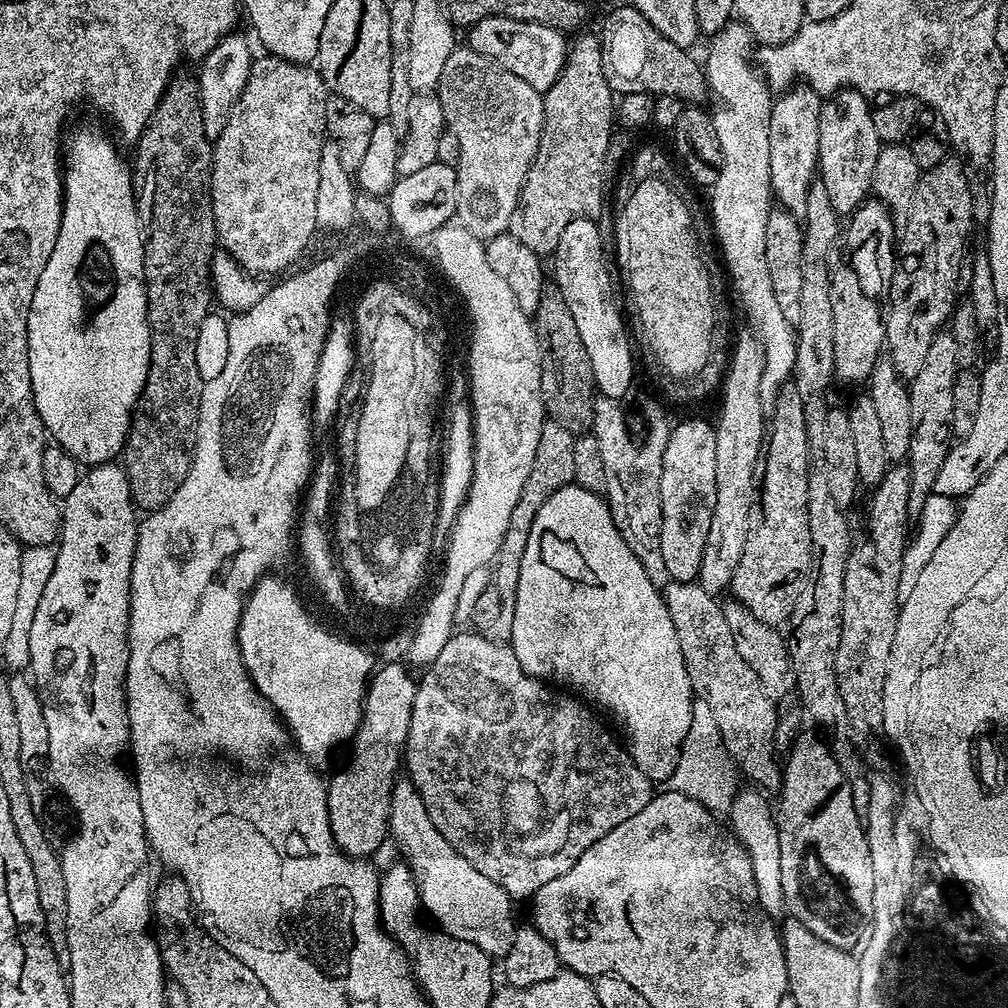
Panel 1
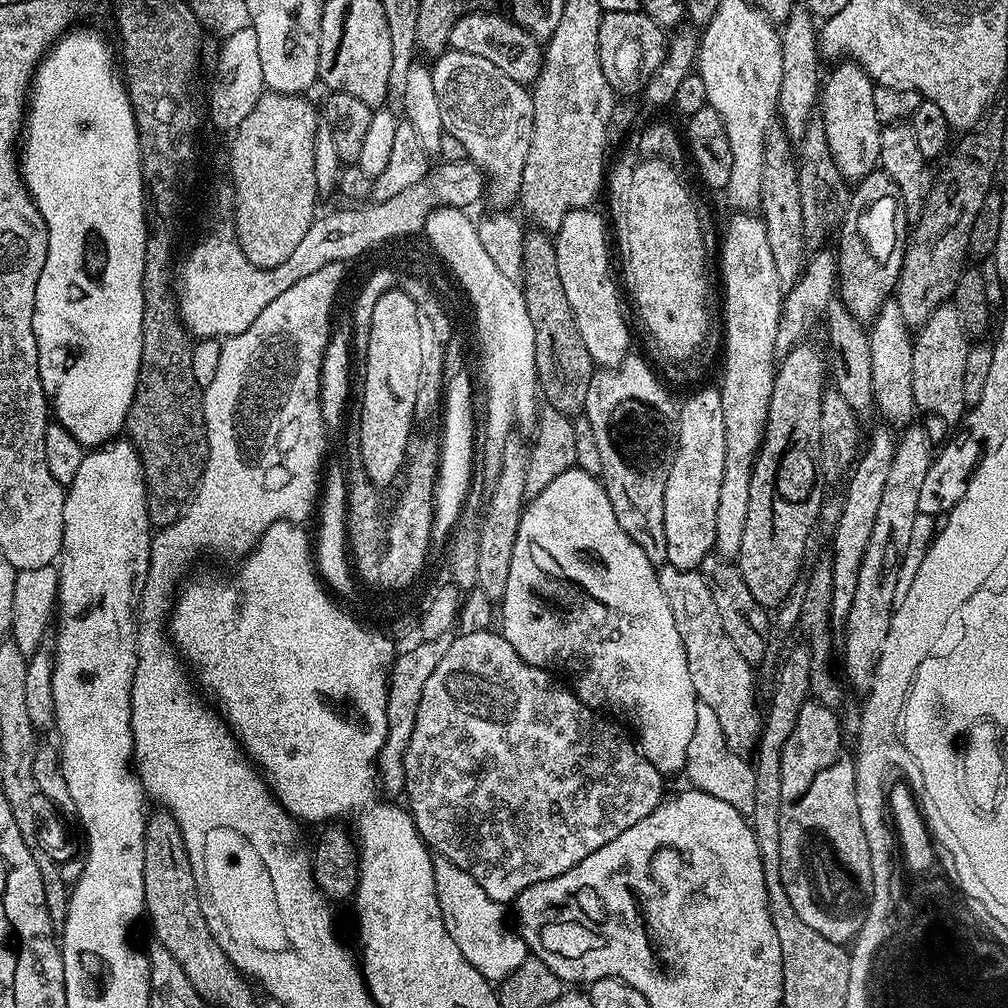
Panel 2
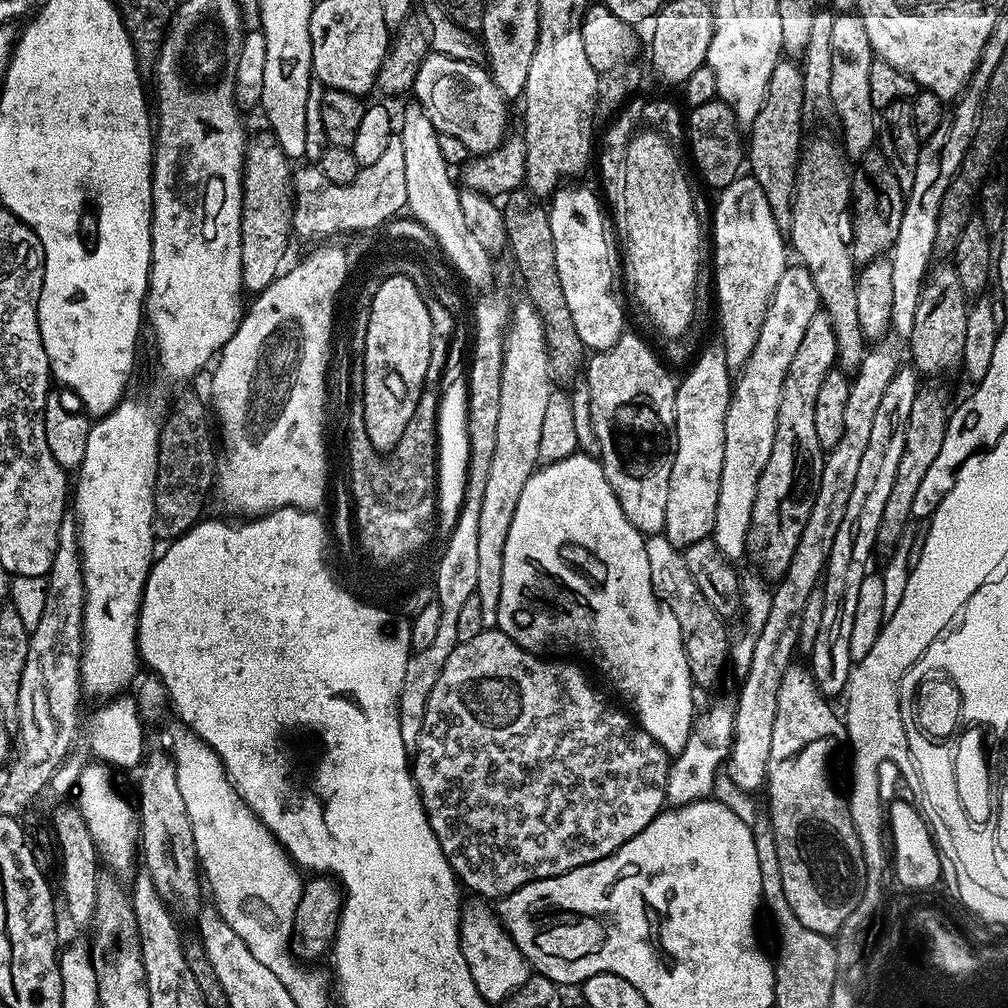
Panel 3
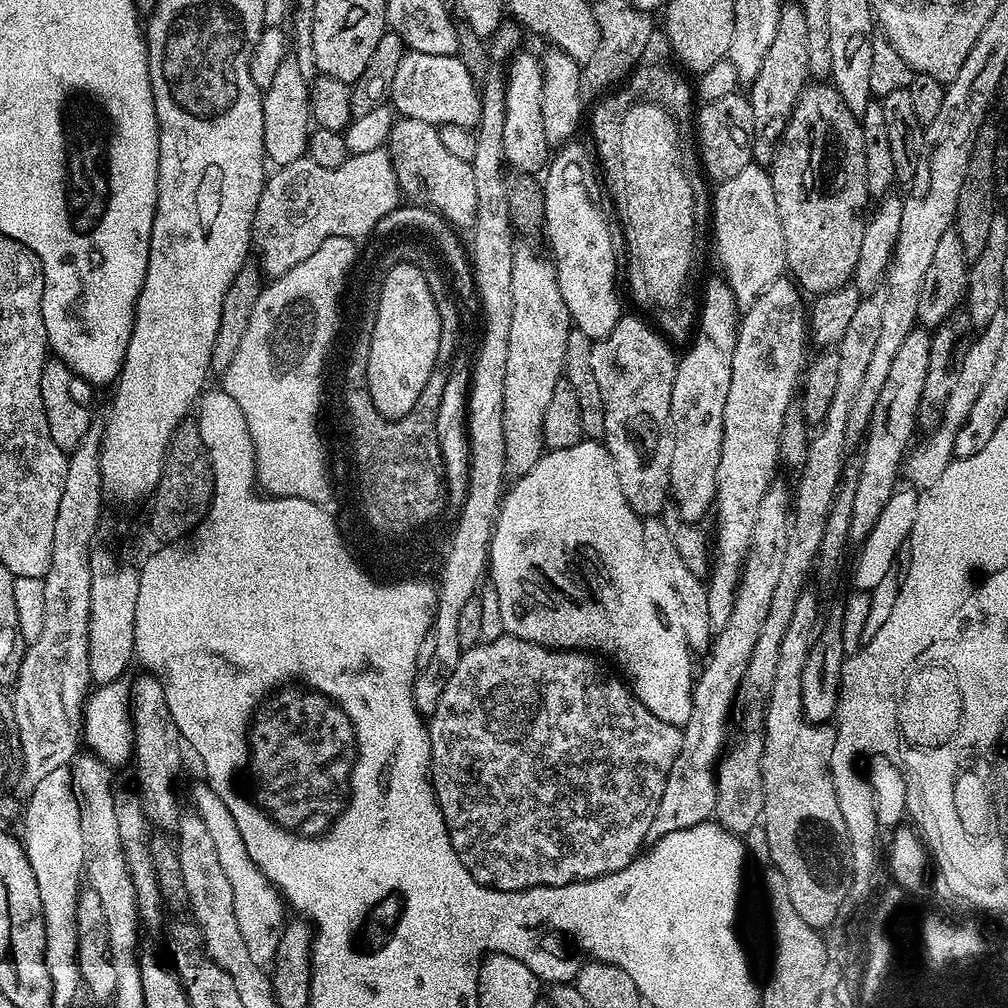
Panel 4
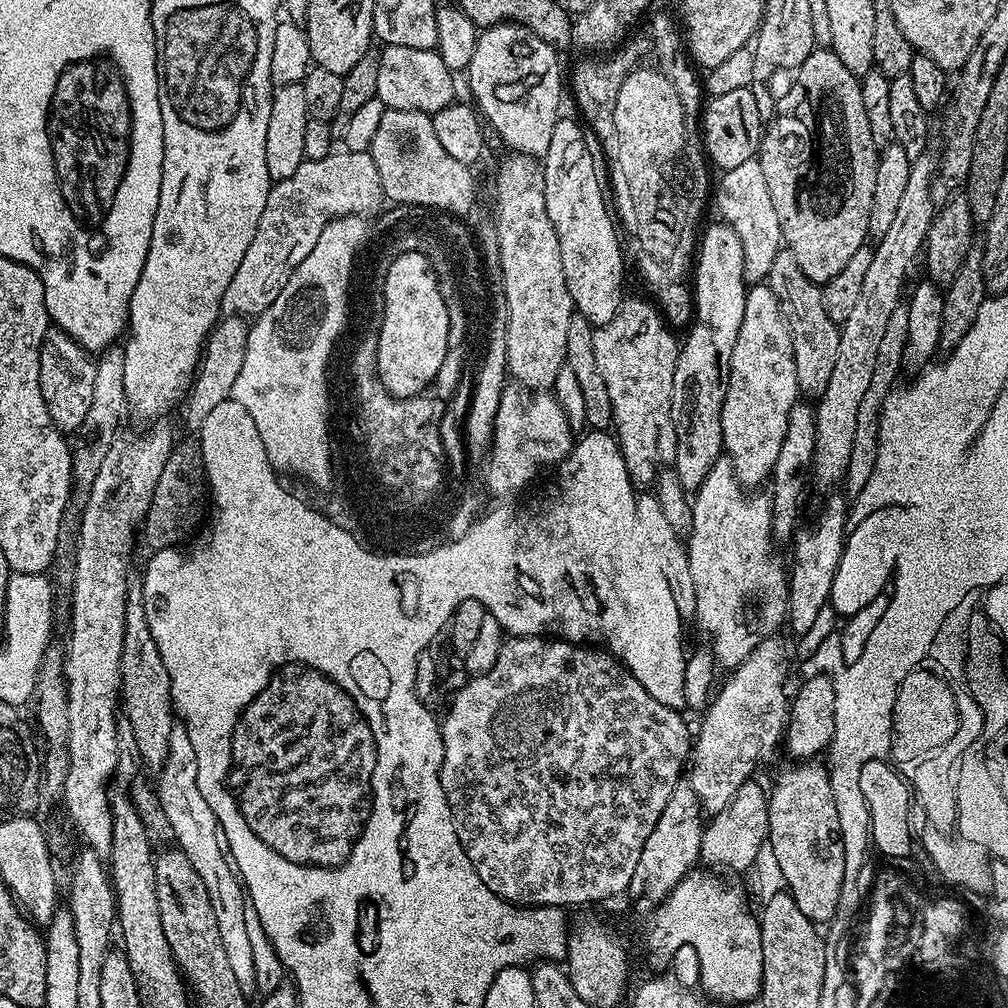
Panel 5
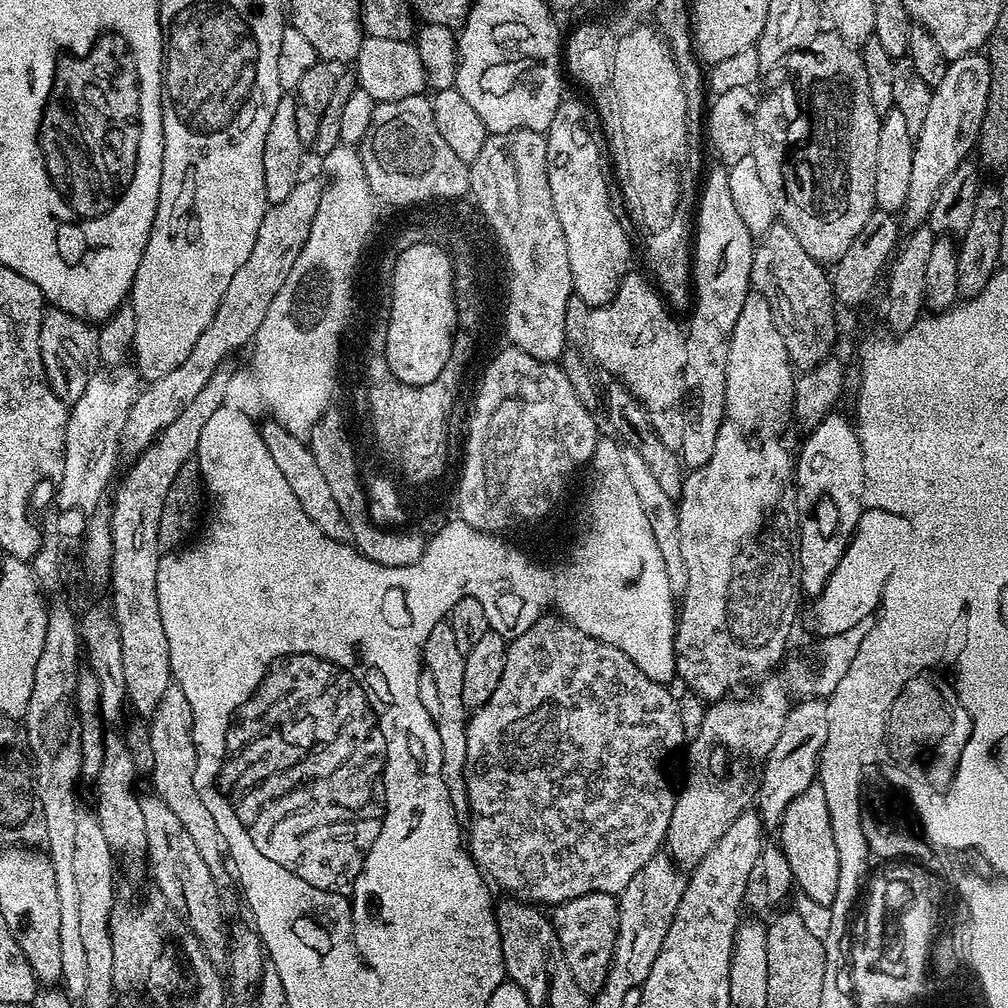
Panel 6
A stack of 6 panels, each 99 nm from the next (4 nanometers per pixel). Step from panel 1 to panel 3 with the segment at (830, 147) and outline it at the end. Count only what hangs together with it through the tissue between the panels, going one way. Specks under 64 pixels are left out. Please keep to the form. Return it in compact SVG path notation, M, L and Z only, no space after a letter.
M855 11L834 15L834 35L830 37L830 50L834 50L834 67L830 77L830 98L835 119L840 119L840 128L844 131L842 147L849 157L865 156L878 140L878 109L870 102L870 66L874 53L870 38L866 38L866 26Z

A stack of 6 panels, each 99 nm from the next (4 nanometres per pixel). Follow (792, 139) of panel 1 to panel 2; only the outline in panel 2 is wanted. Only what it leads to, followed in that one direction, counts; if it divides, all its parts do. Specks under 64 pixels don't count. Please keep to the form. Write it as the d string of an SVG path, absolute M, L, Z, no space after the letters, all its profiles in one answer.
M796 2L793 3L790 14L782 21L779 34L782 46L782 90L778 94L778 106L776 107L778 124L789 138L799 138L804 135L804 131L808 129L813 119L814 109L817 107L822 91L822 71L820 72L822 57L818 47L818 21L803 2Z

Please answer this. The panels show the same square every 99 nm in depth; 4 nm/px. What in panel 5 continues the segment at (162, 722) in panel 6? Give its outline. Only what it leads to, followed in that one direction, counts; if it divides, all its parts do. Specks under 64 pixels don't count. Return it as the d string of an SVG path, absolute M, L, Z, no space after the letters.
M176 722L172 725L170 750L166 754L166 762L158 769L158 776L160 781L157 779L154 787L167 817L170 818L175 847L184 852L186 858L190 858L190 866L194 866L198 878L202 878L202 882L206 884L206 894L210 894L210 906L214 906L214 918L218 921L222 947L226 950L230 967L234 969L234 978L238 978L238 986L242 986L245 994L255 993L254 958L250 951L250 937L246 931L250 901L226 851L220 823L216 820L214 810L210 810L206 798L202 798L202 790L198 790L198 758L194 754L194 745L191 744L190 734L183 723Z

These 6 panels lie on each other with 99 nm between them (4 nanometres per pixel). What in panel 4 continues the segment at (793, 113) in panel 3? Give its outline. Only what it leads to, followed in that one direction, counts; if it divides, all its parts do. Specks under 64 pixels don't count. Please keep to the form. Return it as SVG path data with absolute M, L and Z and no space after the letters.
M800 2L781 3L778 30L774 33L774 42L770 42L770 50L766 50L766 58L762 58L762 70L758 70L755 79L750 82L750 88L752 88L750 99L754 110L752 159L755 163L761 166L771 165L800 93L809 83L809 70L804 5Z

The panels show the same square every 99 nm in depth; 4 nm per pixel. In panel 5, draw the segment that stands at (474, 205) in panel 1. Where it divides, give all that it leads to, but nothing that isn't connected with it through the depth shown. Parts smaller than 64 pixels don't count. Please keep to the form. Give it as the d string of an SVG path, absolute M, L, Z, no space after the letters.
M393 44L387 45L383 49L384 53L379 53L378 59L380 65L378 66L378 86L376 87L376 99L381 100L383 102L385 108L393 108L394 110L418 110L419 112L433 113L438 110L442 110L447 106L447 104L453 103L454 97L452 96L456 92L456 84L454 81L454 74L451 72L449 68L444 65L442 62L442 58L440 57L439 52L427 48L426 50L414 50L410 46L394 46Z

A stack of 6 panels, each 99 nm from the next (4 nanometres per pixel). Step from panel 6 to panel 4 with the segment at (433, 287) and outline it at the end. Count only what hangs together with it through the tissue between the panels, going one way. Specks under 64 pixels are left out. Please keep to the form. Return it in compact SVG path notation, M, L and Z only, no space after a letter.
M401 263L393 266L385 274L380 292L380 304L377 306L376 321L370 342L369 366L366 370L370 398L377 412L388 420L397 420L406 414L418 402L422 390L426 390L426 382L430 382L430 374L436 369L439 350L439 314L430 288L423 278L423 272L416 264Z

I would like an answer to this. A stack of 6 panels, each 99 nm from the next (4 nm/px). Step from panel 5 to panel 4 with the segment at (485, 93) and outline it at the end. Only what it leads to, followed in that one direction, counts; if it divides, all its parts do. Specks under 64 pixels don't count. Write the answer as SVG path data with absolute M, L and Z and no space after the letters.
M520 50L507 61L504 93L506 94L506 127L502 129L502 150L509 169L540 174L550 160L550 145L542 130L542 78L539 59Z

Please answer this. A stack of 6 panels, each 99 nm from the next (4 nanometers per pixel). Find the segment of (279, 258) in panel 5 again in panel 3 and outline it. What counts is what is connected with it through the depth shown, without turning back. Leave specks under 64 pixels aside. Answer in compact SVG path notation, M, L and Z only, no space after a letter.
M392 135L378 162L361 168L354 182L349 184L330 182L319 167L308 167L312 168L297 167L292 177L292 231L297 237L320 242L323 236L336 236L339 232L368 232L371 228L379 229L405 211L406 150L402 150L399 135Z

